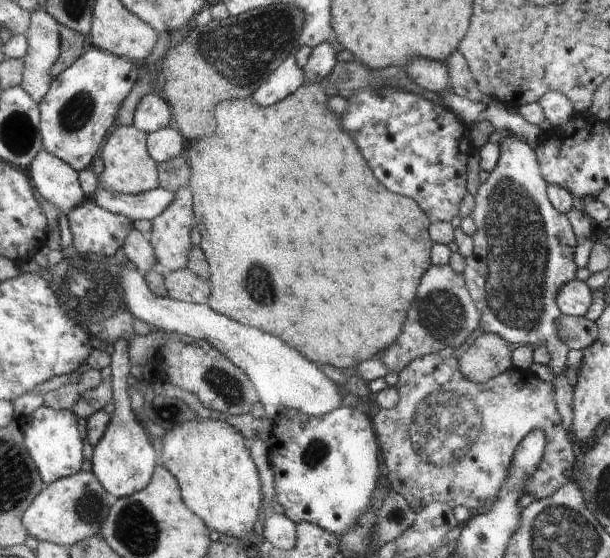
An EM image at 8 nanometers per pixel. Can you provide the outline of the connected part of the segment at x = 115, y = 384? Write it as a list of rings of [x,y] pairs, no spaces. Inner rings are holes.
[[[129,340],[113,344],[115,350],[112,354],[112,393],[116,410],[111,415],[110,424],[102,439],[94,447],[92,456],[92,472],[100,480],[105,490],[117,499],[130,497],[149,486],[152,470],[156,470],[156,452],[142,430],[142,426],[132,424],[132,410],[128,398],[128,372],[130,372]],[[130,428],[130,430],[128,430]]]

